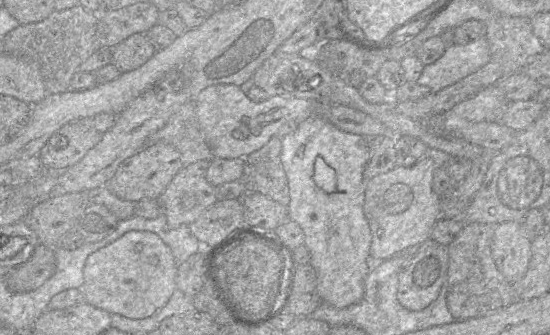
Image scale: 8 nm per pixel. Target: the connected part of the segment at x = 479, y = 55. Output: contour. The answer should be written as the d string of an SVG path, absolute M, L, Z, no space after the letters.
M485 36L465 45L451 44L436 62L424 66L417 83L437 92L475 73L490 61Z

